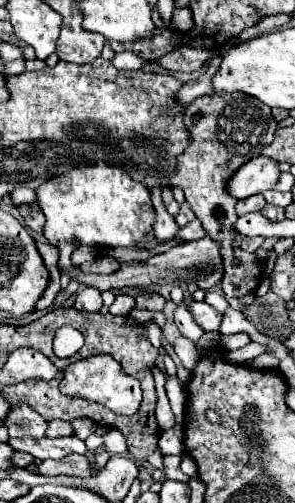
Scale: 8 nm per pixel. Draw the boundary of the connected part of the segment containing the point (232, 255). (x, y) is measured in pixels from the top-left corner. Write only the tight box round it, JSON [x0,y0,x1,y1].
[169,92,277,298]

